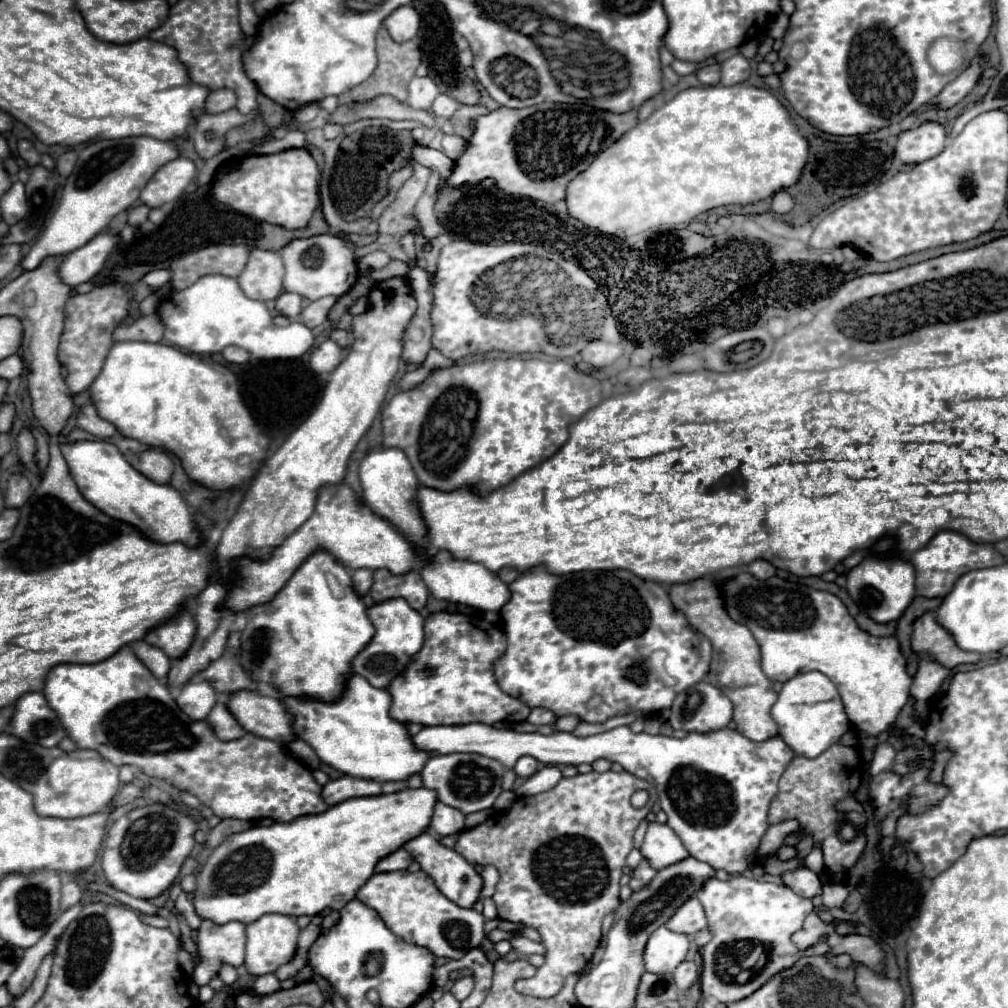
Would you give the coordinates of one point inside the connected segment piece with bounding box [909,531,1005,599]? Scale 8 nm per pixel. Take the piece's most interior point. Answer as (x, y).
(948, 555)

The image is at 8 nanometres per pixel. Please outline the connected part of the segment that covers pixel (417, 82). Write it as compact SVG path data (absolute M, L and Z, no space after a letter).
M413 77L407 87L407 103L419 109L431 109L435 97L439 95L439 87L431 77Z

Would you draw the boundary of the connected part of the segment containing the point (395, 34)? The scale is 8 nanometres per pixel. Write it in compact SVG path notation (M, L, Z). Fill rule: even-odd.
M399 7L383 21L383 25L397 43L403 43L417 35L421 19L413 7Z

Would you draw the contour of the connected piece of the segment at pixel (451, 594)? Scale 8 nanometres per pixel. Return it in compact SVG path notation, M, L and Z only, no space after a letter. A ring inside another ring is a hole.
M443 555L435 567L427 567L427 571L421 571L421 575L435 599L463 603L481 611L501 611L501 607L511 599L509 587L497 575L491 575L491 571L479 567L479 563L455 563L451 555Z

